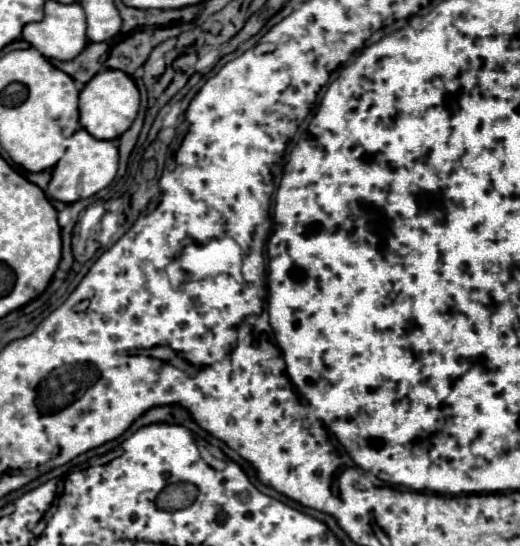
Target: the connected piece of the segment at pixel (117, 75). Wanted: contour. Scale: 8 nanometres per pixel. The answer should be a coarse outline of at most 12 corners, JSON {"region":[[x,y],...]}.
{"region":[[98,72],[80,92],[80,124],[100,140],[140,108],[132,76]]}

